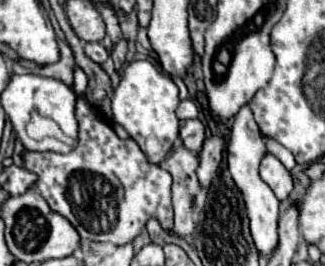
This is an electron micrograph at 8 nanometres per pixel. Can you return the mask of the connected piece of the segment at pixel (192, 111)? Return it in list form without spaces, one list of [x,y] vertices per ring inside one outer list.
[[[182,100],[180,106],[176,108],[176,116],[178,116],[182,122],[186,122],[186,120],[190,120],[190,118],[198,118],[198,110],[196,110],[196,106],[194,106],[192,100]]]

